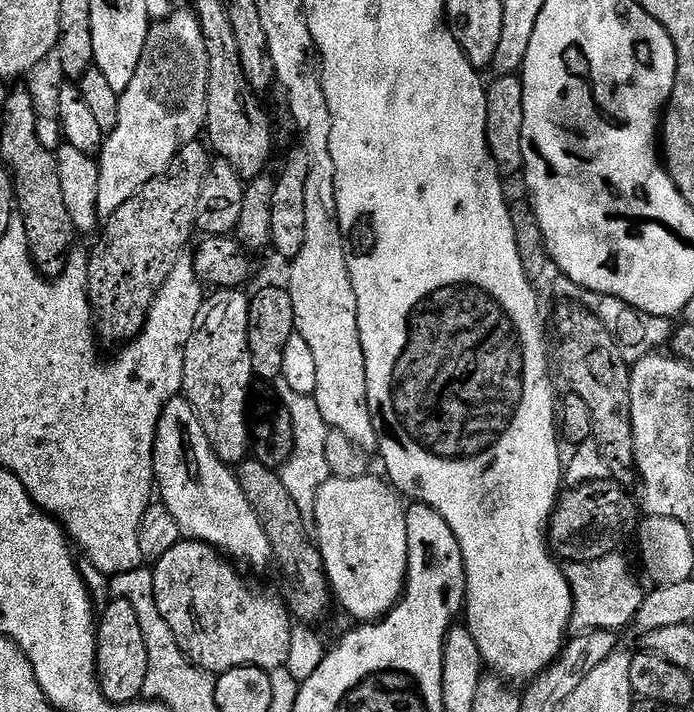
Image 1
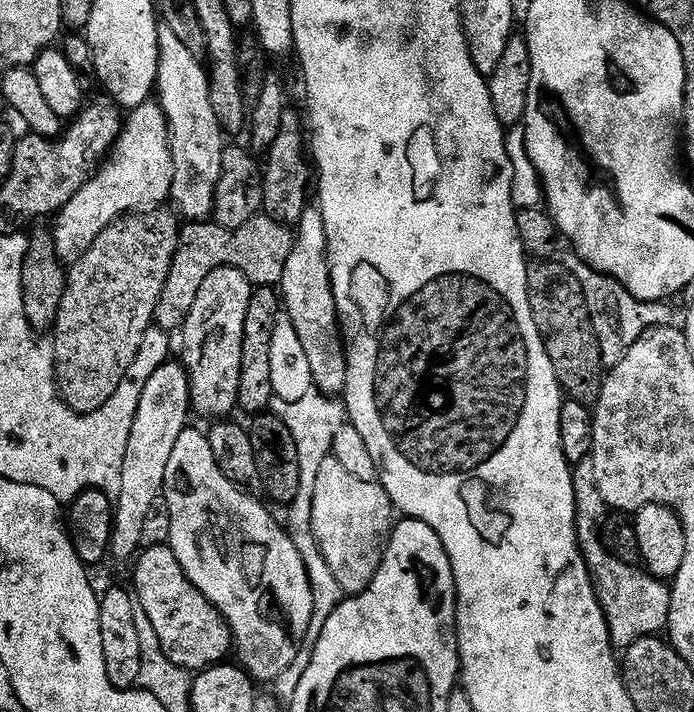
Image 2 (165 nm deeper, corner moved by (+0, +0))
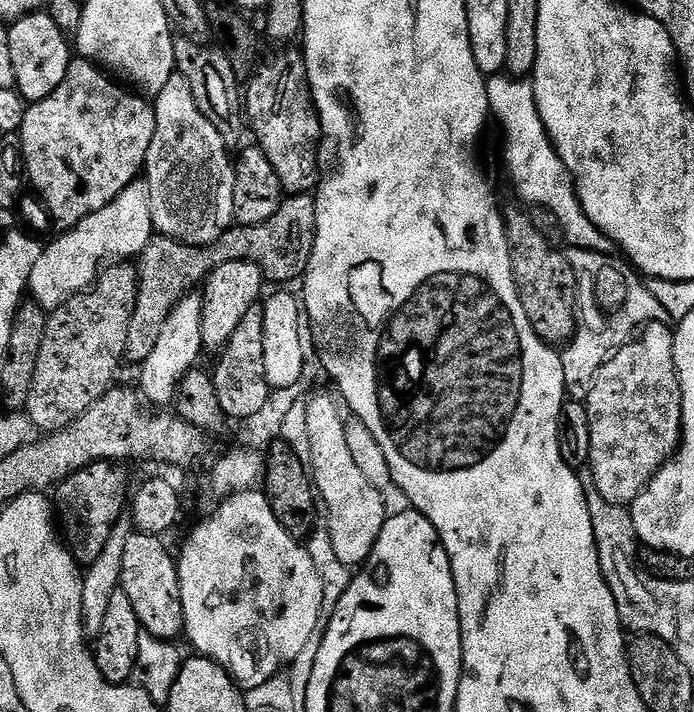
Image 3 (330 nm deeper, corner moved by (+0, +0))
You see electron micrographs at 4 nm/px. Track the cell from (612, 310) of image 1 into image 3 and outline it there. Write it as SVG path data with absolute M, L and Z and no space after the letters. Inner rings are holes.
M568 248L566 255L576 275L576 333L560 352L560 361L567 399L586 402L590 398L592 379L609 358L644 325L667 323L669 319L658 298L650 294L647 283L627 263L619 264L611 260L611 255L581 248Z

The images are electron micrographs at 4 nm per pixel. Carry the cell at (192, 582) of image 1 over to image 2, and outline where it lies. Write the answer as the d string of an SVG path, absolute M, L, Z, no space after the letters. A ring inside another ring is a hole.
M154 544L145 547L143 551L135 557L136 564L136 588L134 596L146 610L146 618L154 622L154 634L158 634L158 642L162 642L162 650L174 666L184 668L189 674L199 674L206 668L213 668L215 664L221 663L224 656L233 651L232 627L224 621L224 616L215 608L210 601L186 578L174 550L168 544Z

